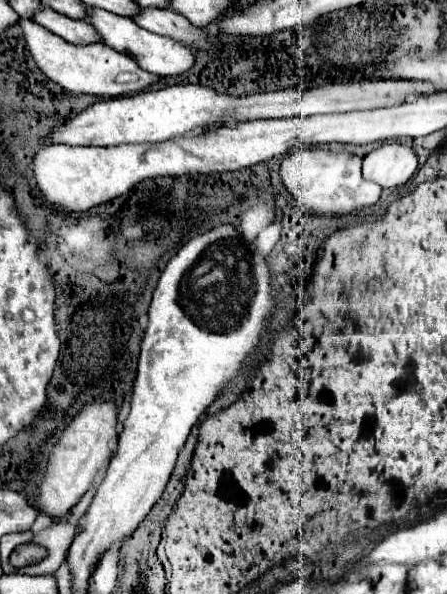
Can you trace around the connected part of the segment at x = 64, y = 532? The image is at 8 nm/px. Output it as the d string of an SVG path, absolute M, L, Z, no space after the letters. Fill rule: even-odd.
M59 521L59 523L51 525L47 531L45 531L45 537L43 537L41 545L47 547L49 555L41 563L37 563L37 565L23 567L23 571L33 573L33 575L55 573L57 567L65 561L67 551L69 551L69 543L73 543L77 531L81 531L81 525L71 525L67 521ZM47 531L49 531L49 535L47 535Z

